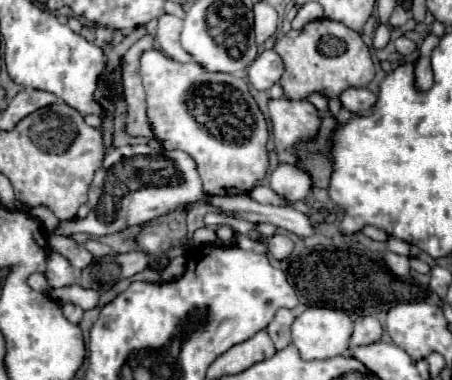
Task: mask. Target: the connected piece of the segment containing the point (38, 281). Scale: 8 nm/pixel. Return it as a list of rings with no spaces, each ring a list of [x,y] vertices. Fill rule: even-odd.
[[[30,274],[28,286],[30,286],[32,290],[36,290],[36,292],[48,292],[48,290],[50,290],[50,286],[48,286],[44,274]]]

